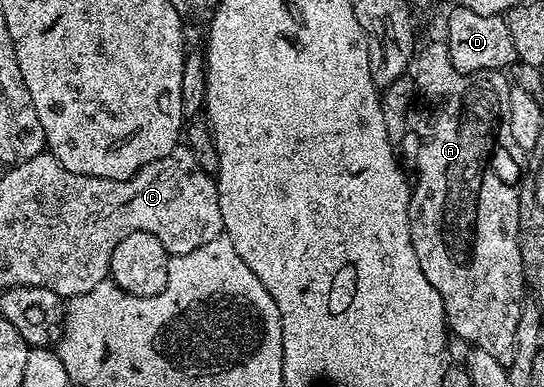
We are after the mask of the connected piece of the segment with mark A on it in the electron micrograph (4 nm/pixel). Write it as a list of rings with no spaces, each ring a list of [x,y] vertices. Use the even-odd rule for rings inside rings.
[[[444,42],[427,45],[425,53],[423,53],[422,56],[420,53],[420,55],[416,57],[415,79],[417,81],[417,95],[415,97],[415,111],[411,116],[411,132],[414,137],[417,135],[418,138],[421,139],[421,145],[417,148],[417,180],[415,176],[415,183],[412,185],[411,195],[409,197],[409,229],[411,230],[411,246],[415,246],[415,258],[419,258],[419,267],[423,270],[423,274],[427,274],[427,282],[431,282],[431,286],[435,286],[435,290],[439,290],[439,298],[443,298],[443,310],[445,311],[445,323],[448,331],[452,334],[458,335],[461,339],[465,339],[472,347],[487,350],[487,354],[491,354],[495,357],[495,362],[508,366],[515,358],[515,330],[519,326],[521,306],[527,296],[525,271],[523,270],[523,262],[521,261],[521,205],[523,203],[523,195],[521,196],[520,188],[521,175],[523,175],[524,172],[526,175],[527,172],[527,154],[522,148],[515,146],[515,137],[511,134],[511,106],[509,105],[509,89],[511,84],[507,79],[506,73],[501,70],[496,72],[460,72],[459,70],[455,70],[455,66],[449,57],[449,45]]]

